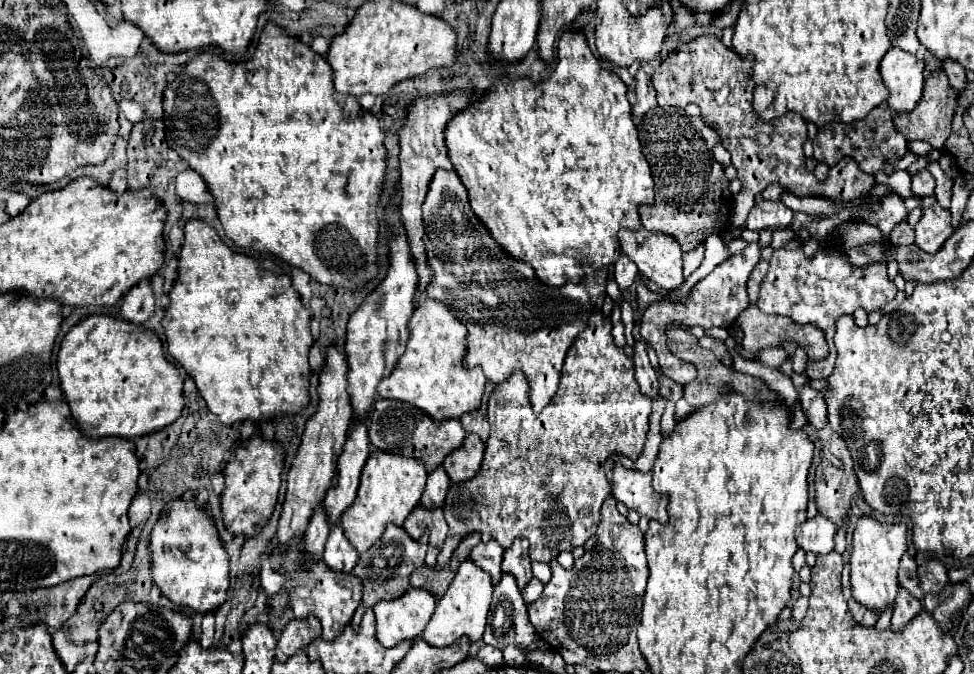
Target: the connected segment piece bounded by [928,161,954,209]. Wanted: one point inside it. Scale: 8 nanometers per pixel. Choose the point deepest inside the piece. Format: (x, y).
(944, 184)

